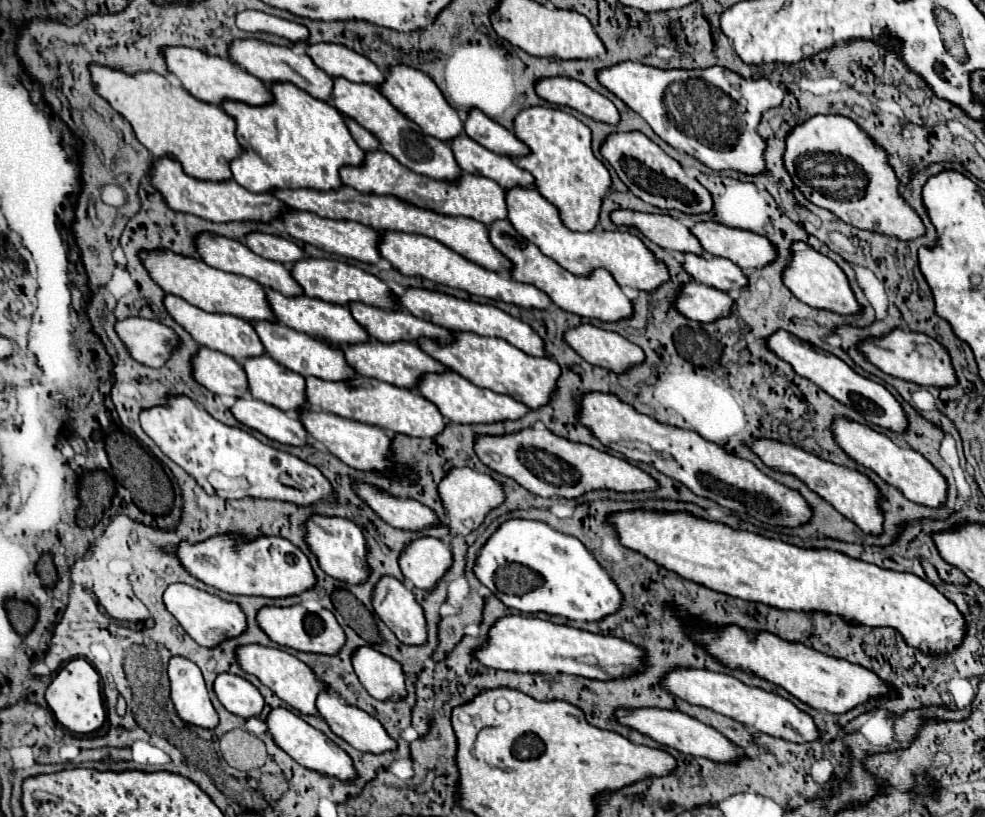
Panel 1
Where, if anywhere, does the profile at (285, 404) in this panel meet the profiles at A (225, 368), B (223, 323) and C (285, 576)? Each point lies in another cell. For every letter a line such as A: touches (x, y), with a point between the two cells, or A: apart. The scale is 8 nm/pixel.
A: touches (246, 378)
B: touches (251, 356)
C: apart

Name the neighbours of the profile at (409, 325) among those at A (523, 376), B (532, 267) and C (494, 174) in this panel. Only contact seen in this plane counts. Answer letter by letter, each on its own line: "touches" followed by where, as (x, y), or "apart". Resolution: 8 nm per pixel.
A: touches (435, 338)
B: apart
C: apart

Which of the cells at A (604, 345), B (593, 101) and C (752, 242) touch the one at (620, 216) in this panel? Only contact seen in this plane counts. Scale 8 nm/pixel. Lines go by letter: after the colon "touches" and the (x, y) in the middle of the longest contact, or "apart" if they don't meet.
A: apart
B: apart
C: touches (697, 240)

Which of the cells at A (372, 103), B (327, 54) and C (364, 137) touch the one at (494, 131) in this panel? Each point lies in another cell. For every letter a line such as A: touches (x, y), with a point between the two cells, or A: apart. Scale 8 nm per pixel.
A: apart
B: apart
C: apart

